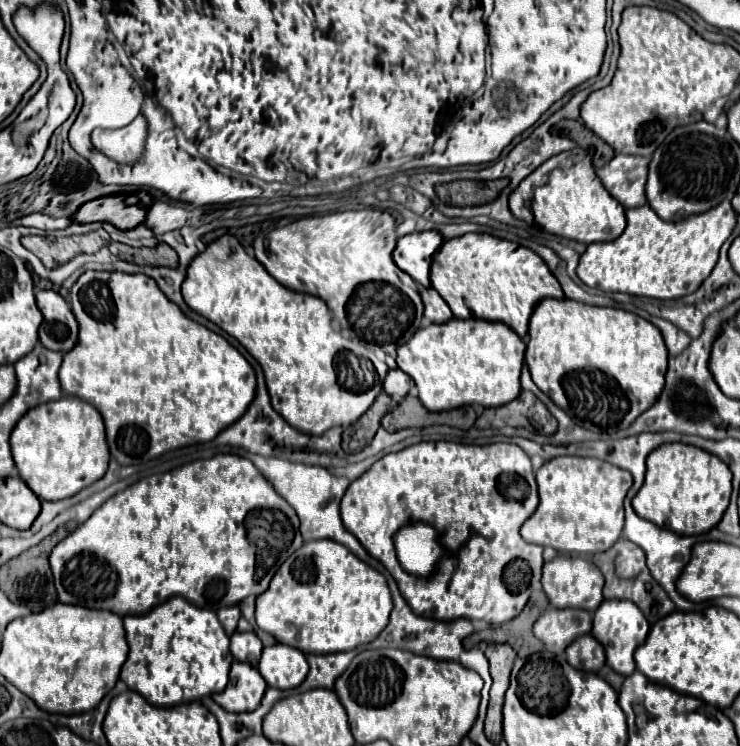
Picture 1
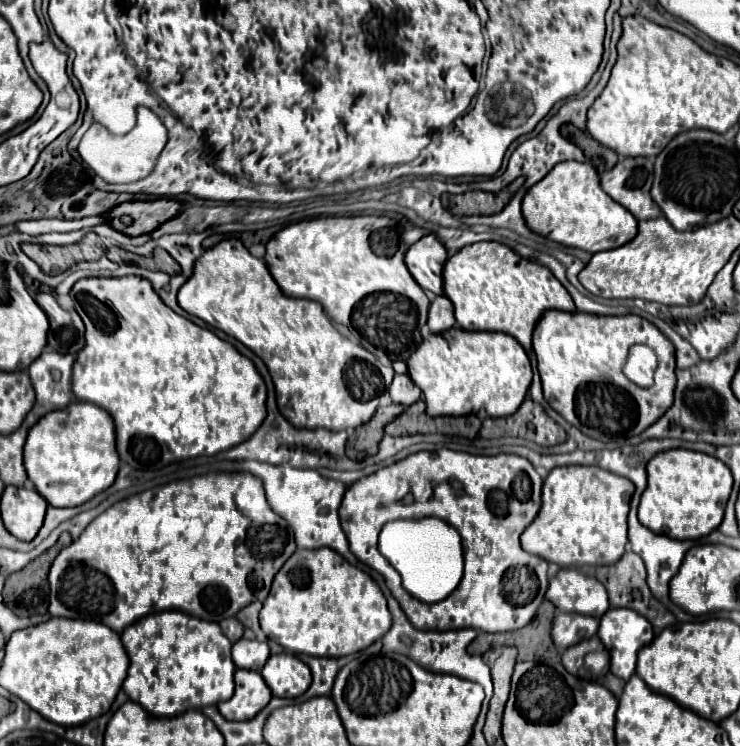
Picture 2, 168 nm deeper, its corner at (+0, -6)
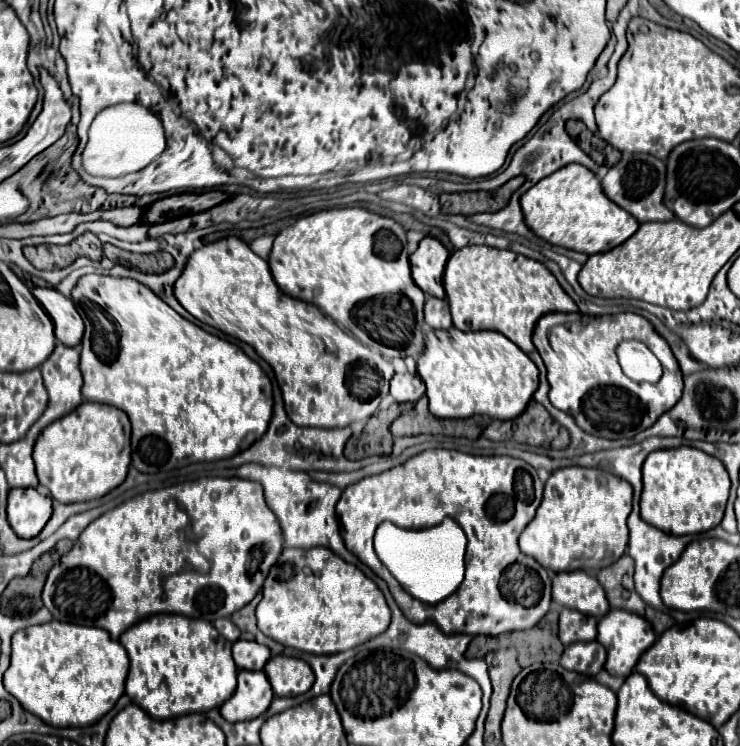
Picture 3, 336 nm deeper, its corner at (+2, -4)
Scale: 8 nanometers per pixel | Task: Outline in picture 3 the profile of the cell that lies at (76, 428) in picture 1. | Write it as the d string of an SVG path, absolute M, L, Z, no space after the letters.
M84 401L74 411L70 411L68 415L50 423L38 435L38 439L34 443L32 457L34 457L38 481L40 481L40 485L44 485L50 491L52 499L56 499L60 503L76 503L76 501L98 499L98 497L106 495L108 491L112 491L114 487L118 487L128 473L128 465L130 465L130 421L128 421L126 413L116 409L116 407Z

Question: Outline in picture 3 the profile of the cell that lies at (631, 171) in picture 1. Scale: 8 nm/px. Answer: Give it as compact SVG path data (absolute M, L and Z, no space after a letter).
M622 153L622 159L602 179L602 189L616 205L620 205L624 211L634 215L638 219L638 223L670 221L674 217L674 213L668 211L662 203L664 181L666 181L666 173L664 173L662 159L656 159L646 153Z

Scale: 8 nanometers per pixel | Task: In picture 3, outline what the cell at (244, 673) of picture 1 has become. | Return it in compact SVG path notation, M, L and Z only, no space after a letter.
M240 671L238 673L238 687L234 695L220 707L220 713L224 719L236 723L244 719L254 719L262 715L274 693L268 683L268 677L264 671Z

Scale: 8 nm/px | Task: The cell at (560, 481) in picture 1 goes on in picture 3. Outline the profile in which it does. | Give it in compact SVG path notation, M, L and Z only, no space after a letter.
M596 467L556 469L546 485L536 517L520 535L520 551L536 559L544 569L576 571L604 569L618 561L628 545L626 519L632 511L632 485L622 477Z

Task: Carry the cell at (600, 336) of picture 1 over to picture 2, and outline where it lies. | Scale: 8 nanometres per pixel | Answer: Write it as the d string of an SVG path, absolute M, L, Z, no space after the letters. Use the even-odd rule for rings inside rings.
M546 311L534 329L534 353L538 359L538 371L544 387L544 397L554 411L558 411L570 425L578 427L584 435L598 441L622 441L634 435L640 435L650 423L664 415L664 411L674 401L676 387L676 359L674 345L666 339L648 319L640 315L622 315L622 317L606 317L606 315L590 315L590 313L564 313L564 311ZM634 343L644 343L652 347L658 355L658 371L656 383L652 387L638 387L626 379L622 373L628 347Z

